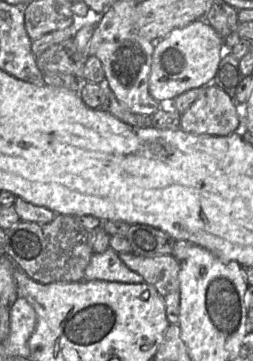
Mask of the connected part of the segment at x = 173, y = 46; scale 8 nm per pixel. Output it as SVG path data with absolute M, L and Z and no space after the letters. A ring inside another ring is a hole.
M204 20L174 29L155 43L148 82L150 95L160 102L205 85L215 76L224 53L224 39Z

